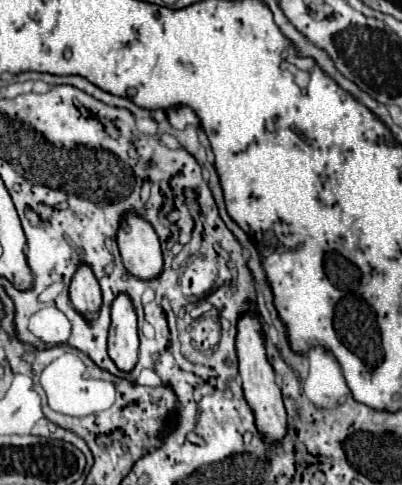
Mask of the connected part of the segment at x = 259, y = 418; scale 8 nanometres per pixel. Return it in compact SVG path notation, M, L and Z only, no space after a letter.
M242 315L240 317L236 347L238 347L238 359L240 359L242 391L244 391L246 403L254 411L254 425L256 425L258 433L262 435L262 439L268 445L276 445L286 435L286 409L284 409L284 403L282 403L280 387L276 385L276 373L272 371L272 365L266 359L264 337L262 337L262 331L260 331L256 315Z

